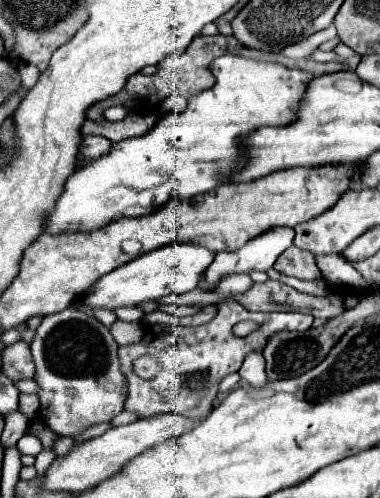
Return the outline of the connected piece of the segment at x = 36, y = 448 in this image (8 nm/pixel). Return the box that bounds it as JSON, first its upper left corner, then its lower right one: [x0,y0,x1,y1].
[17,433,43,455]

